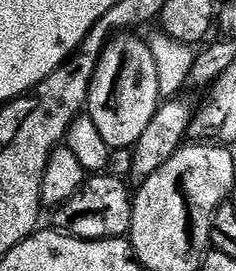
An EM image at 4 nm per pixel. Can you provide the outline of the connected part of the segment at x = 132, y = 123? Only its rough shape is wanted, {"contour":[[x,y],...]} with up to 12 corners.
{"contour":[[120,33],[99,58],[86,114],[134,148],[161,102],[151,44]]}

